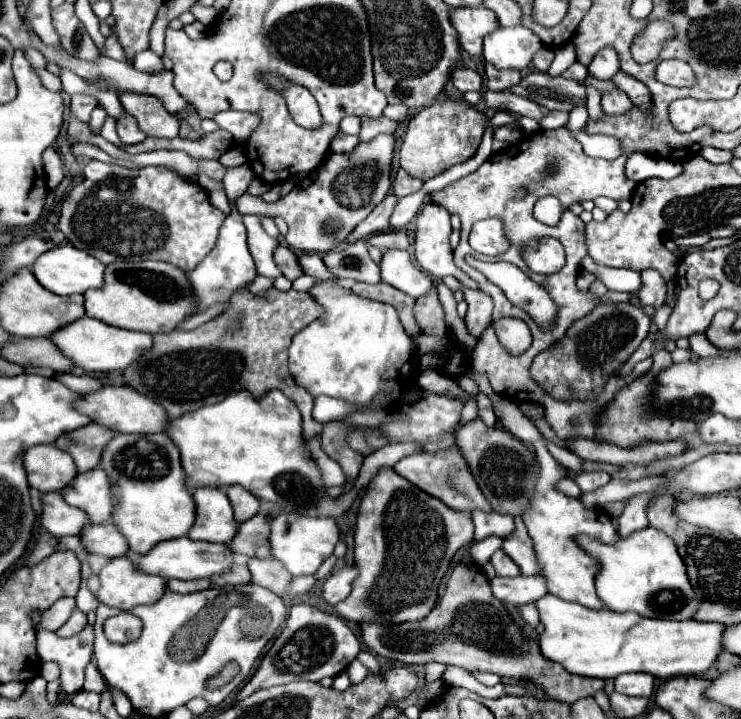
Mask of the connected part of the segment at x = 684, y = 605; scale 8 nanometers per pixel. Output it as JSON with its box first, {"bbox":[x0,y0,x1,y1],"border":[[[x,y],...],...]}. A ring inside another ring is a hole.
{"bbox":[577,527,697,621],"border":[[[645,527],[629,537],[619,537],[611,545],[605,545],[589,535],[579,535],[577,543],[597,561],[599,571],[595,575],[595,589],[607,609],[635,611],[641,617],[677,621],[691,619],[693,611],[697,611],[697,597],[689,587],[685,565],[677,555],[677,547],[673,539],[659,529]]]}

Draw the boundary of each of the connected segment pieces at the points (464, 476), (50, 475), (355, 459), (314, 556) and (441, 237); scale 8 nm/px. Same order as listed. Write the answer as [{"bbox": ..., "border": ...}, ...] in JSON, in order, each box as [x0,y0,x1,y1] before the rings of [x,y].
[{"bbox":[393,447,491,511],"border":[[[453,447],[453,453],[445,453],[445,455],[415,453],[415,455],[403,457],[399,463],[395,463],[393,471],[397,475],[405,477],[415,487],[419,487],[421,491],[441,499],[451,509],[459,509],[459,511],[473,511],[473,509],[491,511],[489,501],[485,497],[481,497],[481,491],[479,491],[471,471],[469,471],[469,467],[465,467],[465,461],[461,459],[461,453],[457,451],[457,447]]]},{"bbox":[23,445,77,491],"border":[[[35,445],[23,453],[29,487],[45,491],[61,491],[77,475],[71,455],[55,445]]]},{"bbox":[321,421,363,483],"border":[[[331,421],[325,425],[323,435],[321,435],[321,449],[341,465],[343,473],[347,475],[347,479],[353,483],[359,475],[361,463],[363,463],[363,455],[355,453],[347,443],[343,443],[341,439],[345,439],[345,435],[351,431],[351,427],[345,427],[337,421]]]},{"bbox":[269,513,339,577],"border":[[[281,513],[271,521],[271,533],[269,533],[269,545],[273,559],[281,561],[285,569],[297,577],[297,575],[309,575],[319,569],[319,565],[333,553],[335,543],[339,541],[339,527],[337,521],[331,517],[307,517],[299,513],[291,513],[291,521],[287,513]]]},{"bbox":[413,203,479,289],"border":[[[425,203],[423,209],[419,211],[419,215],[415,217],[415,243],[413,243],[413,247],[415,247],[415,259],[417,259],[419,267],[425,269],[427,273],[433,271],[433,277],[453,275],[463,287],[479,289],[479,285],[475,281],[471,281],[459,267],[455,267],[453,255],[451,255],[451,245],[449,245],[449,235],[451,235],[449,211],[437,203]]]}]

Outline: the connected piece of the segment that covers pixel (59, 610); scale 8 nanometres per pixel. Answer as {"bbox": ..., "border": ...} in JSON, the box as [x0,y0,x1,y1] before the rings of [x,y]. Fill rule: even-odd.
{"bbox":[41,597,75,631],"border":[[[73,597],[57,599],[47,611],[43,611],[41,625],[43,625],[47,631],[57,631],[57,629],[69,619],[69,615],[73,613],[73,609],[75,609],[75,599],[73,599]]]}

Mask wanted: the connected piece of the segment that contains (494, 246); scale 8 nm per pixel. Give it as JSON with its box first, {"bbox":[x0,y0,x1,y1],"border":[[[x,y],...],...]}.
{"bbox":[469,219,509,255],"border":[[[483,219],[477,221],[469,235],[469,245],[485,255],[501,255],[509,249],[509,241],[503,233],[503,225],[499,219]]]}

